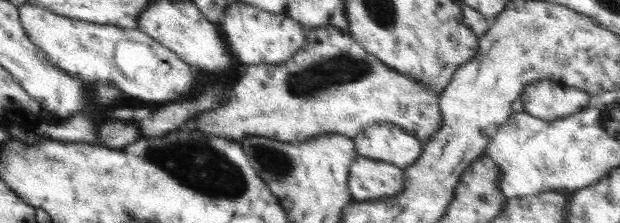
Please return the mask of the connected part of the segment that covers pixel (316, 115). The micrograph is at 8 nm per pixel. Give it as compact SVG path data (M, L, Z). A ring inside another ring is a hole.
M324 25L308 28L303 47L291 59L274 64L247 65L231 91L230 98L216 108L205 110L192 118L206 137L220 136L228 141L244 140L246 136L264 136L286 143L300 143L314 136L328 134L354 137L375 124L390 123L410 132L418 141L429 140L442 124L437 94L425 84L386 66L366 52L346 31Z

